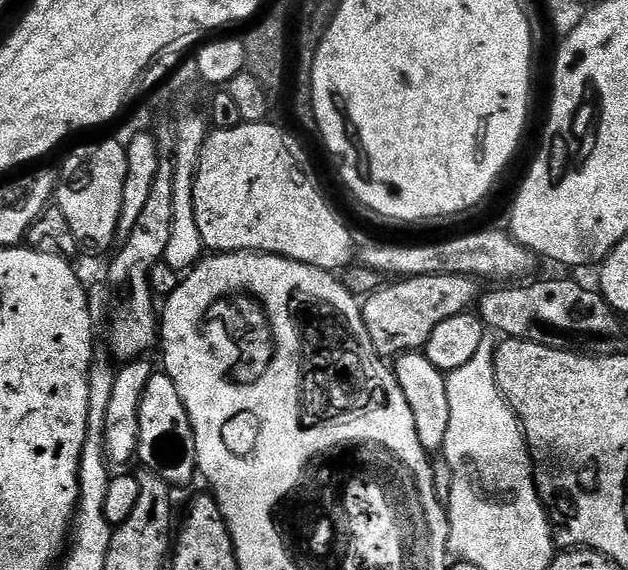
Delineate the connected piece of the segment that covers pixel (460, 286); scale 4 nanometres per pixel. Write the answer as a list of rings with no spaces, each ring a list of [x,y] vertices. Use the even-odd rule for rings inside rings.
[[[431,275],[430,277],[407,277],[382,284],[380,289],[364,298],[365,305],[360,306],[361,318],[365,321],[367,335],[371,335],[371,343],[375,351],[386,359],[396,359],[403,353],[424,350],[427,339],[431,339],[431,331],[451,319],[451,315],[459,315],[470,308],[469,305],[478,300],[483,292],[483,285],[476,277],[460,277],[459,275]]]

